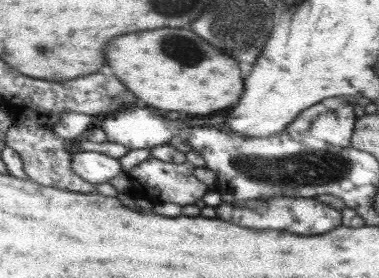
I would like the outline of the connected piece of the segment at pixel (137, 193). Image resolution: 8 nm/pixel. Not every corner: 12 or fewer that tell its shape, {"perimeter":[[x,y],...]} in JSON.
{"perimeter":[[148,156],[127,173],[130,195],[193,205],[207,191],[193,165]]}

